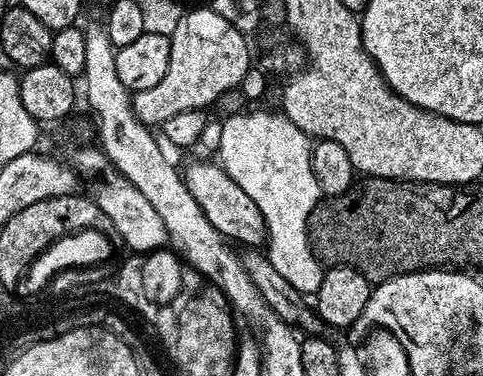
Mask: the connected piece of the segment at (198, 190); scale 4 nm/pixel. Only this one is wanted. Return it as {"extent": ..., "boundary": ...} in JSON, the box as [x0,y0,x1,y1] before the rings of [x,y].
{"extent":[183,161,268,247],"boundary":[[[196,161],[189,169],[183,170],[186,187],[190,187],[190,195],[198,199],[198,207],[210,219],[214,228],[229,242],[241,241],[244,247],[260,247],[265,244],[268,236],[268,228],[264,222],[262,211],[258,211],[258,203],[230,179],[223,165],[212,161]]]}

